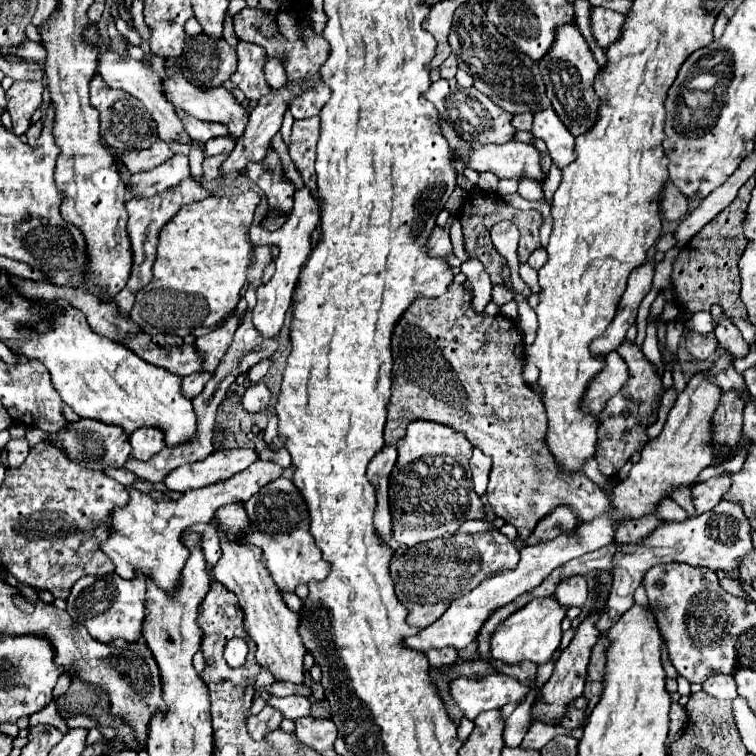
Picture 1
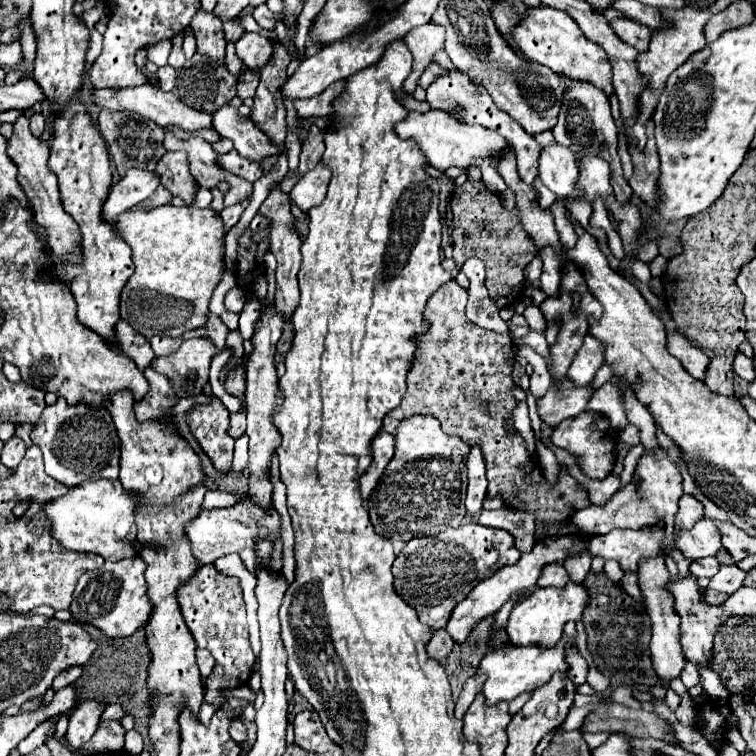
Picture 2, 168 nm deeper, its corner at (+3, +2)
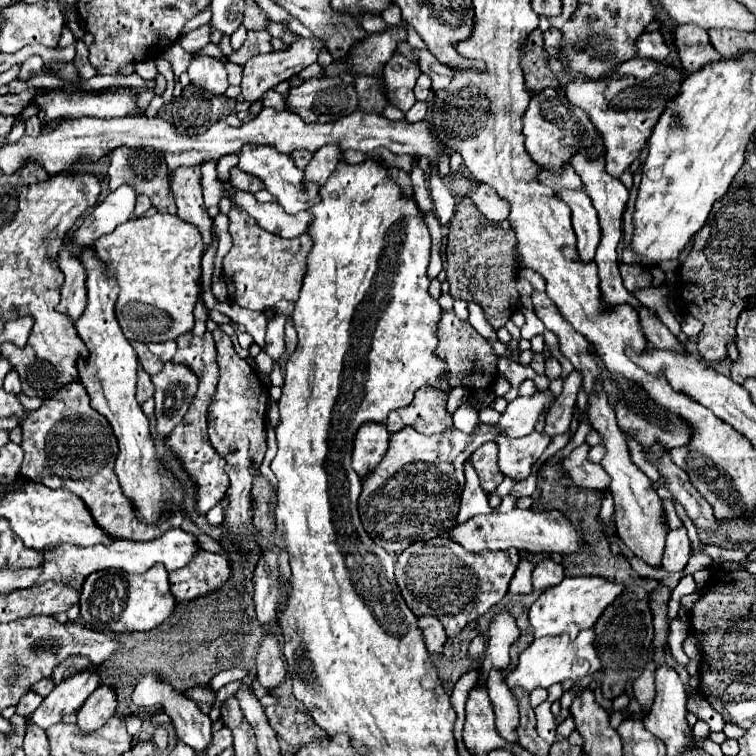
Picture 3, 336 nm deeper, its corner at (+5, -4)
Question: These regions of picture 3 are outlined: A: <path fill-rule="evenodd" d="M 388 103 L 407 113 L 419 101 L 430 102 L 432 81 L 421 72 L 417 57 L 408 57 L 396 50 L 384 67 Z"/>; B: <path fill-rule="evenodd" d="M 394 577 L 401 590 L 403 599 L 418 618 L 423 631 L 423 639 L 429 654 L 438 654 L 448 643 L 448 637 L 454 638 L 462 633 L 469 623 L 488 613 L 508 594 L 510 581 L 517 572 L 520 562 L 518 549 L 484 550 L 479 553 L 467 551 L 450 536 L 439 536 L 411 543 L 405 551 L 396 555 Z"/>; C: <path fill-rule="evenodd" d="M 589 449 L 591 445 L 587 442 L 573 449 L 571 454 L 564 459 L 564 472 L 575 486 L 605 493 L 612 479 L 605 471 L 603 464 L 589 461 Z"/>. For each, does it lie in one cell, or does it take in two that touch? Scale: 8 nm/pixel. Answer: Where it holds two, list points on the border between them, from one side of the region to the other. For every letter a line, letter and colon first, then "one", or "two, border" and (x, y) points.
A: two, border (421, 72), (416, 78), (413, 87), (413, 94), (417, 99)
B: two, border (417, 617), (422, 614), (429, 614), (435, 617), (448, 636)
C: one

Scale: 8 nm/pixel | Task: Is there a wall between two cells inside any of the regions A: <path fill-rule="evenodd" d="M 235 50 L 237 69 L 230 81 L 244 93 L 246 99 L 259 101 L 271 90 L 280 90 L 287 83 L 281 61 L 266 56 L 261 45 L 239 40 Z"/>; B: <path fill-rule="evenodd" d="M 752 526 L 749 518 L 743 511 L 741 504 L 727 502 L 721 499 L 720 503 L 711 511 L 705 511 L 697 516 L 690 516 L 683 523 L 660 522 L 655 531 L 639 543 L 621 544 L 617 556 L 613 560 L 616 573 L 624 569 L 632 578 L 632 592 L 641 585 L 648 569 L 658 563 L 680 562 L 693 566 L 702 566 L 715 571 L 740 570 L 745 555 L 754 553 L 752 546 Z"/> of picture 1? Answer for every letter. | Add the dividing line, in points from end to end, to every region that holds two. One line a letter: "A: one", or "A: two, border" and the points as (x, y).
A: two, border (268, 57), (263, 67), (263, 72), (264, 78), (271, 89)
B: one

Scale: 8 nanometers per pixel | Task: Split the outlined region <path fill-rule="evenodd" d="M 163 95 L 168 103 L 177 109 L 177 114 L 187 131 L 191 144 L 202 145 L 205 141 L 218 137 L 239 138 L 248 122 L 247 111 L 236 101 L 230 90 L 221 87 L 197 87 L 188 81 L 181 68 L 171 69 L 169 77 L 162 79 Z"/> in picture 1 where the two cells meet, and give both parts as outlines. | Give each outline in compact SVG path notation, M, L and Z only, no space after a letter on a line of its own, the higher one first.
M178 66L171 69L169 77L162 79L163 95L168 103L172 104L177 110L186 112L195 119L205 122L218 122L228 127L229 134L232 138L239 138L243 135L248 122L247 111L236 101L230 90L221 87L197 87L188 81L184 76L181 68Z
M177 110L180 120L187 131L191 144L202 145L205 141L218 137L230 137L228 127L218 122L205 122L195 119L186 112Z

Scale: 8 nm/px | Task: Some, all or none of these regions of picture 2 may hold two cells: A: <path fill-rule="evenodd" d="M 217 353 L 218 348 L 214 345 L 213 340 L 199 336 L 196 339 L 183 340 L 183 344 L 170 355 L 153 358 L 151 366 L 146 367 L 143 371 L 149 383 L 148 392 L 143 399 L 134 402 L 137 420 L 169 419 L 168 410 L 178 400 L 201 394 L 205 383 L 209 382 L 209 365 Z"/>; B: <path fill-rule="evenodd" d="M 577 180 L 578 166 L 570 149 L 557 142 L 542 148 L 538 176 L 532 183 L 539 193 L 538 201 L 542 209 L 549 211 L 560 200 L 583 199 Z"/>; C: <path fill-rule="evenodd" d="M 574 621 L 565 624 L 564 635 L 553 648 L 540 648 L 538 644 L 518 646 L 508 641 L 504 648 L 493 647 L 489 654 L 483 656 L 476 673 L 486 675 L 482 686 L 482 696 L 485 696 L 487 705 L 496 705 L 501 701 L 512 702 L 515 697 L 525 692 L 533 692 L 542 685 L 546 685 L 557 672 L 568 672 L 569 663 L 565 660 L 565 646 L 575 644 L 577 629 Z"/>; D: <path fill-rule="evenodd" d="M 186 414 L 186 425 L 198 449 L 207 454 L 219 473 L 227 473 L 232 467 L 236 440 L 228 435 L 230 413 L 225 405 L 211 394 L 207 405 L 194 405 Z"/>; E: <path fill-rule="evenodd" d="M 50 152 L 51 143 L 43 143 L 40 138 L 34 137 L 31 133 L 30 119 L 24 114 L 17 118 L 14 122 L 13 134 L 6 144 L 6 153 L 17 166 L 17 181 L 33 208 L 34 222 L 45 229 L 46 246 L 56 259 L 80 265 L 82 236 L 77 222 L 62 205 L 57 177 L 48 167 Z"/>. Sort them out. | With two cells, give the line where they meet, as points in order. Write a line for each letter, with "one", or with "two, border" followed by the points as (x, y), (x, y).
A: two, border (150, 367), (160, 372), (168, 380), (178, 399)
B: two, border (538, 175), (538, 178), (560, 199)
C: one
D: one
E: one

